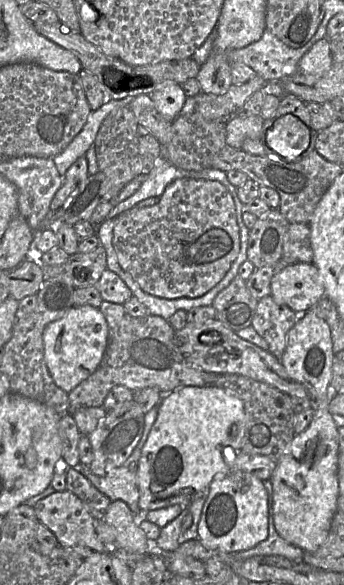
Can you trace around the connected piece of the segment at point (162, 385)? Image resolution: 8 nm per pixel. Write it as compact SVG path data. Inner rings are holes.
M103 300L99 309L108 324L107 346L98 368L87 379L68 392L68 413L73 415L77 410L84 407L103 407L103 402L108 392L116 385L123 385L134 392L146 387L156 387L160 391L173 391L186 386L205 386L213 384L220 374L208 373L189 363L175 345L174 332L168 320L147 314L142 317L131 316L122 304Z

